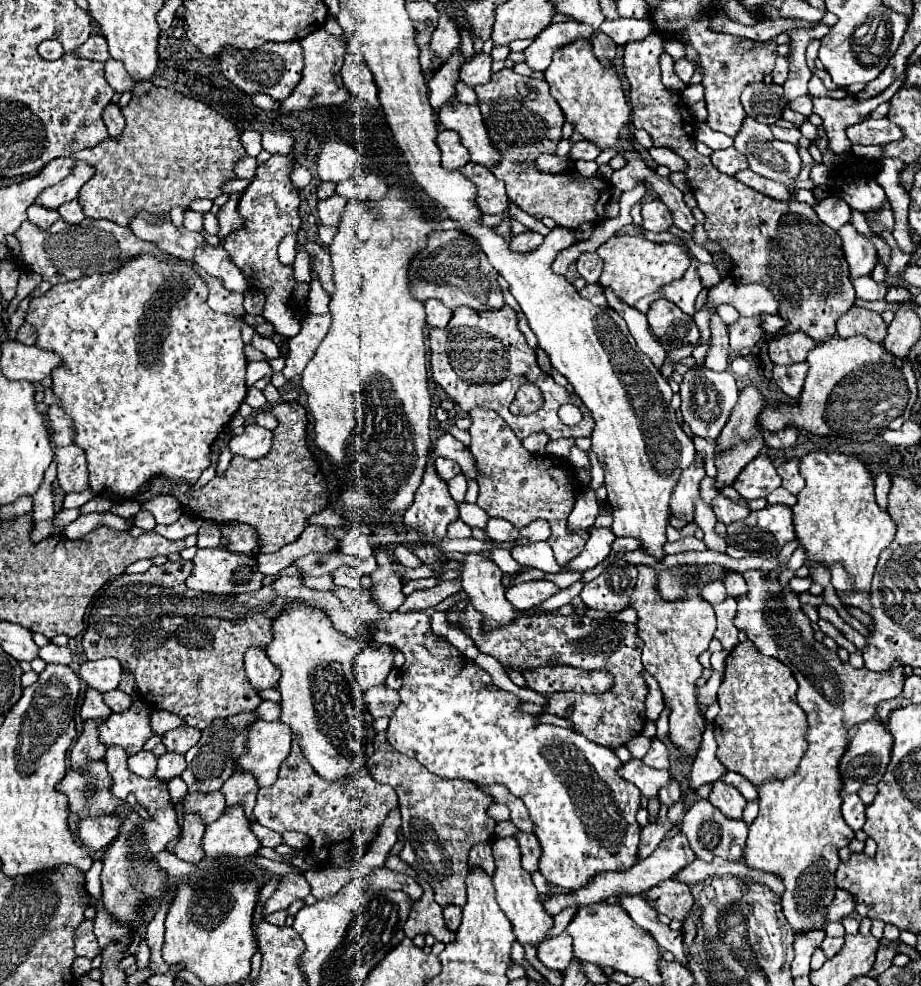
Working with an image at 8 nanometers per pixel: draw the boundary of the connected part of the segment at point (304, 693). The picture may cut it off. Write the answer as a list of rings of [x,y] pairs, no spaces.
[[[289,605],[289,609],[273,623],[273,641],[267,645],[269,659],[281,669],[279,691],[281,691],[281,707],[283,715],[281,721],[287,723],[295,735],[299,735],[299,745],[303,755],[309,759],[313,769],[327,781],[343,783],[351,779],[353,773],[367,765],[369,757],[373,755],[373,737],[377,735],[373,729],[373,717],[365,711],[363,693],[355,685],[353,677],[353,663],[357,653],[363,645],[357,639],[351,639],[339,633],[327,615],[321,609],[311,609],[307,605]]]

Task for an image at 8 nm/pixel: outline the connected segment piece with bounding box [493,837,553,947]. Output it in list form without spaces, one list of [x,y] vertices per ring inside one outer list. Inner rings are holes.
[[[515,837],[497,839],[493,843],[493,857],[495,857],[495,865],[497,865],[493,885],[497,891],[499,907],[503,909],[507,919],[513,923],[513,929],[515,929],[519,943],[537,947],[547,937],[549,929],[553,927],[553,917],[543,907],[543,901],[539,899],[539,893],[531,881],[531,875],[521,869],[521,851],[519,851],[517,839]]]

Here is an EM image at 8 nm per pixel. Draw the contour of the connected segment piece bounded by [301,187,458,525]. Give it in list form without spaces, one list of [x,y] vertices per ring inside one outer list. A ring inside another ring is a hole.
[[[389,187],[387,195],[379,201],[347,201],[347,207],[341,215],[341,223],[339,223],[339,233],[335,235],[333,243],[329,245],[329,253],[323,249],[323,255],[313,257],[313,265],[315,265],[315,273],[319,275],[319,281],[323,285],[323,289],[331,295],[333,289],[335,293],[331,295],[329,301],[329,311],[333,315],[333,323],[331,329],[327,333],[327,337],[323,339],[323,343],[319,345],[315,357],[307,363],[303,375],[301,375],[301,391],[303,395],[307,395],[307,405],[309,411],[315,419],[315,445],[329,455],[329,459],[335,463],[337,467],[337,475],[341,479],[341,489],[337,493],[335,499],[335,509],[345,517],[347,525],[351,525],[353,521],[367,521],[369,525],[377,525],[377,523],[385,523],[389,521],[397,511],[405,511],[413,497],[417,487],[421,485],[425,467],[429,463],[429,449],[431,449],[431,439],[429,439],[429,419],[431,419],[431,395],[429,395],[429,383],[427,383],[427,365],[425,365],[425,335],[423,335],[423,327],[425,327],[425,307],[419,299],[415,299],[409,291],[411,281],[409,281],[409,265],[411,259],[415,255],[419,255],[425,245],[427,245],[427,237],[437,231],[437,229],[456,229],[458,223],[451,219],[437,223],[427,221],[421,211],[409,203],[407,199],[403,199],[403,191],[399,191],[397,187]]]

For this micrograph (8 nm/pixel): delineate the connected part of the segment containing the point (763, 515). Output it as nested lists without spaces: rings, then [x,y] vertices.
[[[767,505],[761,511],[751,511],[749,517],[729,523],[727,525],[727,549],[725,553],[729,557],[741,559],[741,557],[777,557],[781,547],[795,539],[793,531],[793,513],[785,505]]]

